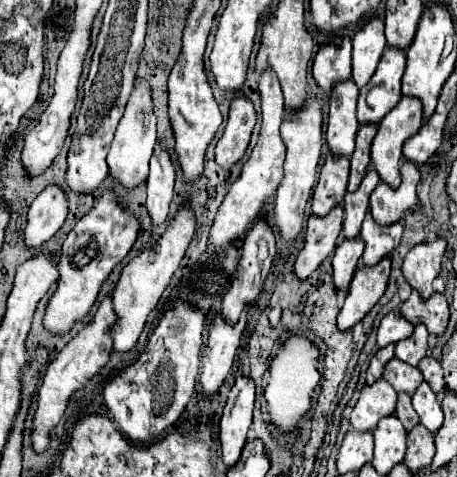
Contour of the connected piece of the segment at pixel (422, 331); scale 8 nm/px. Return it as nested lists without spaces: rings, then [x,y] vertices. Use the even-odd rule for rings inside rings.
[[[416,325],[414,333],[408,339],[396,343],[396,357],[410,365],[418,365],[418,361],[428,353],[428,329],[426,325]]]

